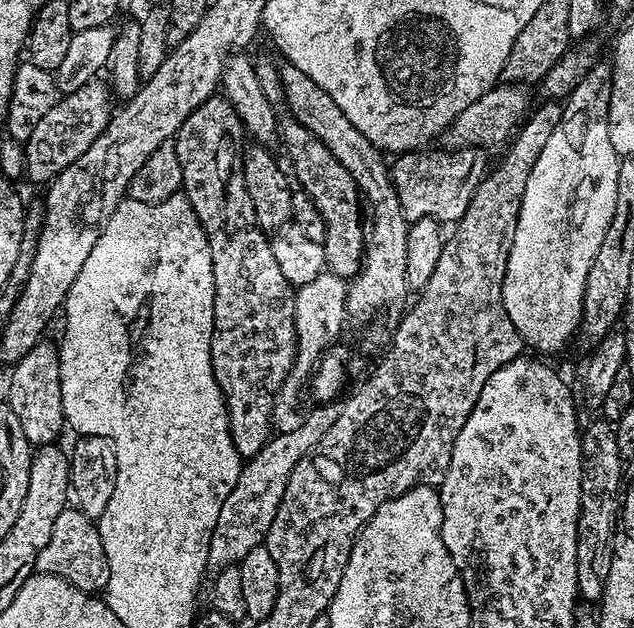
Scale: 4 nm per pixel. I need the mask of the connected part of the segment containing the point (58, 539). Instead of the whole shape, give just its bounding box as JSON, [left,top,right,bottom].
[35,506,109,594]

